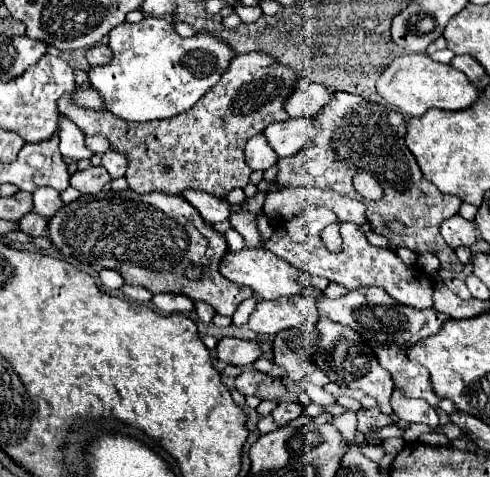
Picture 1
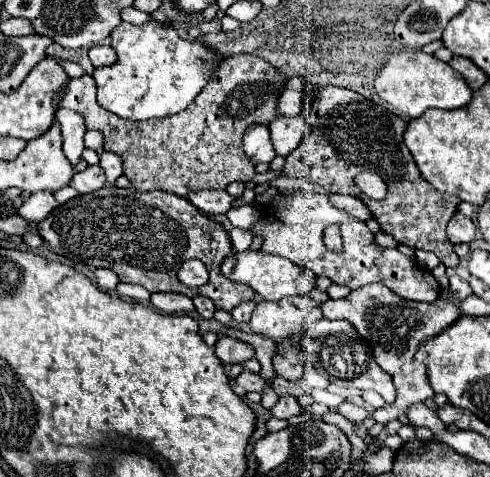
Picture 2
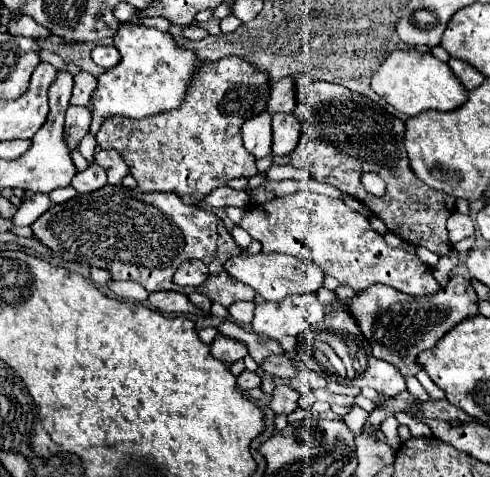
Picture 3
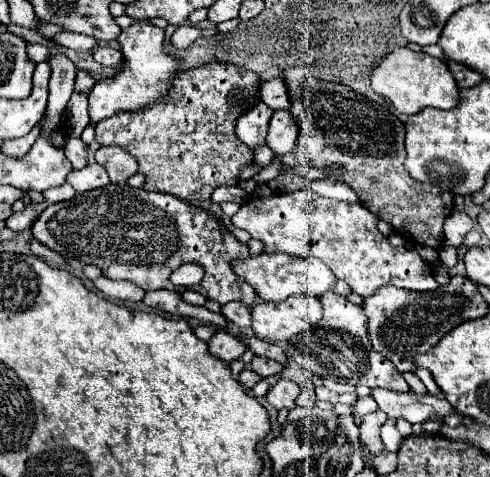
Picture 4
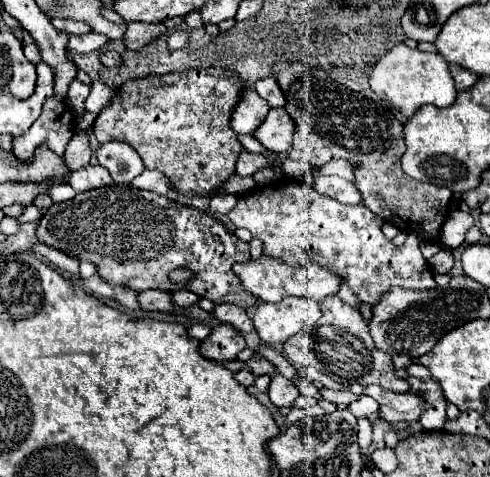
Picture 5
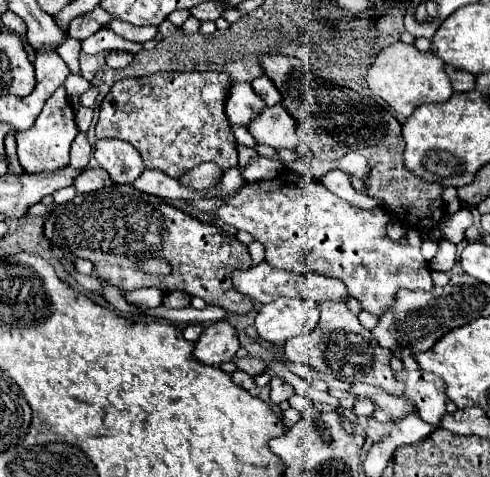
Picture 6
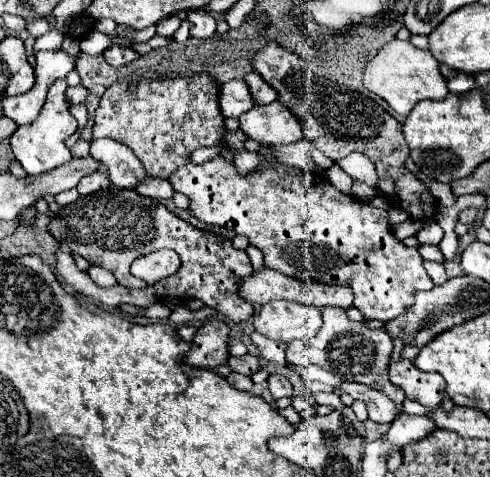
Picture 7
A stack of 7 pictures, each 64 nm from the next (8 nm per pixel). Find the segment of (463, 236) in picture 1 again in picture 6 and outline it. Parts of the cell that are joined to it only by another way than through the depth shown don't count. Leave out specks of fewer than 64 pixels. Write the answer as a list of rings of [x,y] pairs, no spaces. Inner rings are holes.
[[[460,208],[456,214],[450,216],[450,220],[446,222],[446,226],[442,228],[444,232],[444,238],[454,242],[454,244],[460,244],[464,240],[464,230],[472,224],[472,212],[468,208]]]

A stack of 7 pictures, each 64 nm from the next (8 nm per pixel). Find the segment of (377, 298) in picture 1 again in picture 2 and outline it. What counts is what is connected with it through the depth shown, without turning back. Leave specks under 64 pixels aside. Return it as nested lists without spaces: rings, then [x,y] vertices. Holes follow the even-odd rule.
[[[452,278],[450,284],[450,296],[448,300],[436,298],[432,304],[426,302],[414,302],[414,300],[404,300],[400,296],[396,296],[390,288],[386,288],[384,284],[370,284],[358,290],[352,290],[346,298],[342,300],[328,300],[322,304],[322,312],[324,318],[344,318],[350,320],[354,324],[354,328],[358,330],[358,334],[362,338],[366,338],[366,342],[372,346],[374,350],[374,358],[376,362],[392,374],[392,378],[396,380],[396,388],[398,388],[398,396],[392,404],[384,404],[382,408],[372,412],[372,420],[374,422],[390,422],[396,420],[400,414],[404,414],[412,404],[424,402],[426,398],[434,398],[434,390],[428,384],[428,376],[426,376],[426,368],[424,364],[418,364],[414,360],[414,354],[418,352],[418,346],[434,336],[438,336],[444,328],[452,326],[460,316],[462,310],[456,308],[458,302],[462,298],[458,298],[458,288],[460,288],[458,278]]]

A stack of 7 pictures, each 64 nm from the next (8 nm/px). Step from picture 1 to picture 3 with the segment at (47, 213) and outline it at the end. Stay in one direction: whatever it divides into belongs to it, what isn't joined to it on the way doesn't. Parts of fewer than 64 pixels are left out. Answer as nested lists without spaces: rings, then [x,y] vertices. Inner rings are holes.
[[[34,194],[34,198],[22,202],[18,212],[12,216],[12,224],[14,226],[32,226],[34,220],[40,218],[40,214],[44,214],[50,206],[52,206],[52,202],[50,202],[48,194]]]

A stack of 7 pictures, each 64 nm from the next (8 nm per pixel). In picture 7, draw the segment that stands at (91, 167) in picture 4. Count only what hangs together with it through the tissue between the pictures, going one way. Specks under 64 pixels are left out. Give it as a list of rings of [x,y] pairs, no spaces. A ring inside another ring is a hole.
[[[94,172],[94,174],[90,174],[90,176],[84,176],[84,178],[78,182],[76,190],[78,190],[82,196],[88,196],[88,194],[94,194],[94,192],[98,192],[98,190],[106,190],[108,186],[110,186],[110,180],[108,180],[104,174]]]

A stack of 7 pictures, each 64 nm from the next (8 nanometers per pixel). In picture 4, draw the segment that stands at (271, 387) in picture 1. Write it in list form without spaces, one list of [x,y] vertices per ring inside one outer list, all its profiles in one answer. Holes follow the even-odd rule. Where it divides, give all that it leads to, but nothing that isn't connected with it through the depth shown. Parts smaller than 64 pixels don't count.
[[[246,368],[246,370],[242,370],[242,372],[240,372],[240,376],[238,376],[238,382],[242,384],[242,388],[244,388],[244,390],[250,390],[258,380],[260,380],[260,376],[258,376],[256,372],[248,370],[248,368]]]

